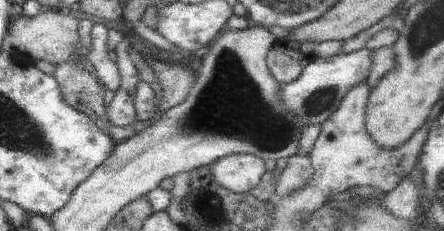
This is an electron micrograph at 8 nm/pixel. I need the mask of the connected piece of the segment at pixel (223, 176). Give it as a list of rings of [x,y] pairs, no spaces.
[[[228,154],[211,165],[212,177],[228,191],[250,192],[267,171],[264,162],[252,154]]]

